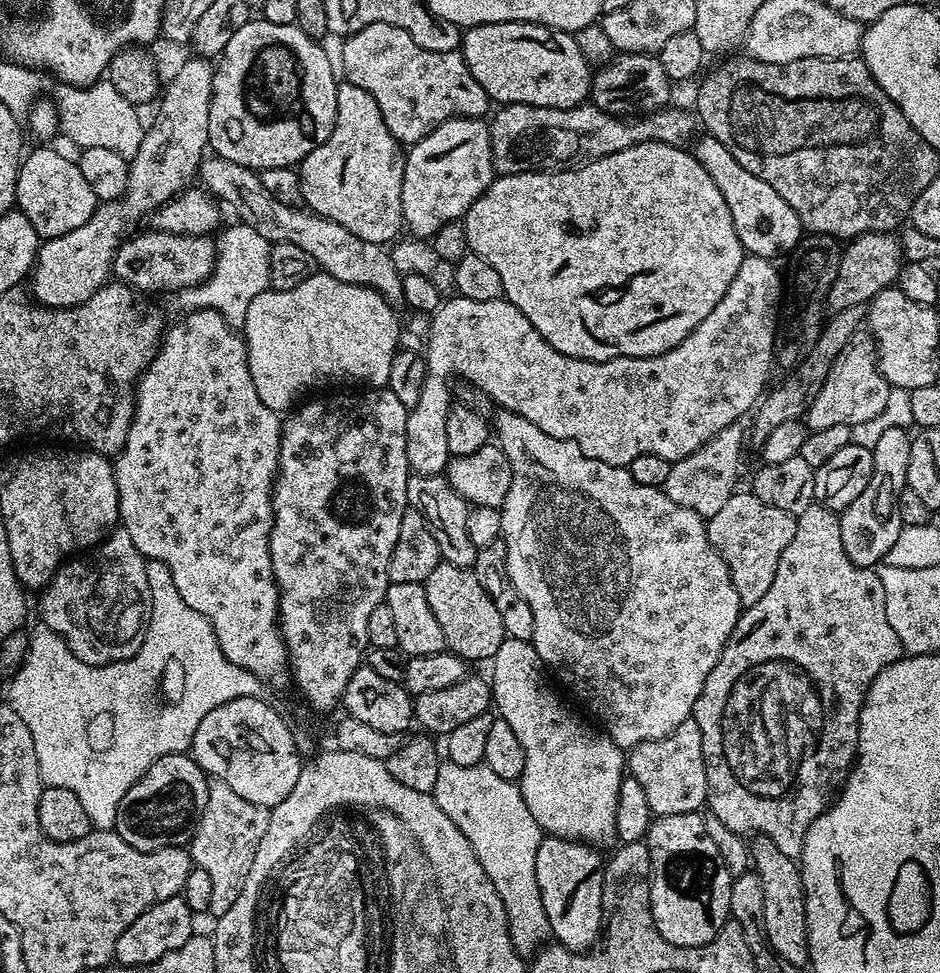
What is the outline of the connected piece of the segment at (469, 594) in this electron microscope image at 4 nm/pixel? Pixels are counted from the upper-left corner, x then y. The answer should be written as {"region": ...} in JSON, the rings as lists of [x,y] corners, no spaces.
{"region":[[[441,562],[434,566],[434,571],[430,573],[430,578],[424,580],[423,586],[426,590],[426,602],[430,602],[430,610],[434,610],[438,626],[442,626],[447,651],[462,657],[466,662],[491,661],[506,637],[502,618],[498,615],[490,594],[482,590],[482,582],[478,582],[475,571]]]}

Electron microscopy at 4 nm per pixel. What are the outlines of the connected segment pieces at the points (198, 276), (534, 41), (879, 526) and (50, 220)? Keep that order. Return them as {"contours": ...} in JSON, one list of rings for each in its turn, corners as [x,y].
{"contours":[[[[148,230],[145,236],[140,235],[125,239],[112,260],[111,275],[119,283],[127,284],[133,289],[161,288],[164,292],[175,293],[182,288],[192,288],[196,284],[204,283],[216,264],[218,244],[211,235],[183,236],[155,230]]],[[[511,20],[505,24],[474,24],[463,33],[462,55],[474,82],[497,105],[529,104],[543,108],[577,108],[589,99],[590,66],[578,50],[575,35]]],[[[894,428],[887,432],[871,449],[873,474],[862,494],[850,502],[848,508],[839,513],[842,530],[842,546],[859,568],[870,568],[883,561],[885,554],[898,539],[902,523],[899,516],[899,496],[907,485],[906,468],[910,466],[912,436],[909,429]]],[[[36,148],[32,153],[23,157],[18,182],[16,183],[16,204],[19,211],[24,213],[24,217],[34,226],[37,236],[41,238],[51,238],[70,234],[70,230],[78,230],[82,222],[89,220],[94,214],[97,206],[97,198],[94,190],[90,190],[90,182],[82,174],[79,163],[68,156],[63,156],[60,152],[55,152],[52,148]]]]}

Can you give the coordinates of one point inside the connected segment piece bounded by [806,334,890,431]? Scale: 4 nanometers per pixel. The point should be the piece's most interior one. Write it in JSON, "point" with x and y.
{"point":[855,391]}

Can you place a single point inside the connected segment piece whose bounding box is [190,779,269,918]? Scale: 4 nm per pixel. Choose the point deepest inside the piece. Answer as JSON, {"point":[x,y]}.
{"point":[224,845]}

